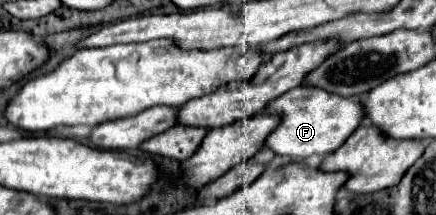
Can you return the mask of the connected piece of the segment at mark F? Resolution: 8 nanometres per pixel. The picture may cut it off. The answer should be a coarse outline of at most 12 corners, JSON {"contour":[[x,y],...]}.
{"contour":[[299,85],[269,107],[265,145],[305,159],[333,153],[365,119],[359,99]]}

